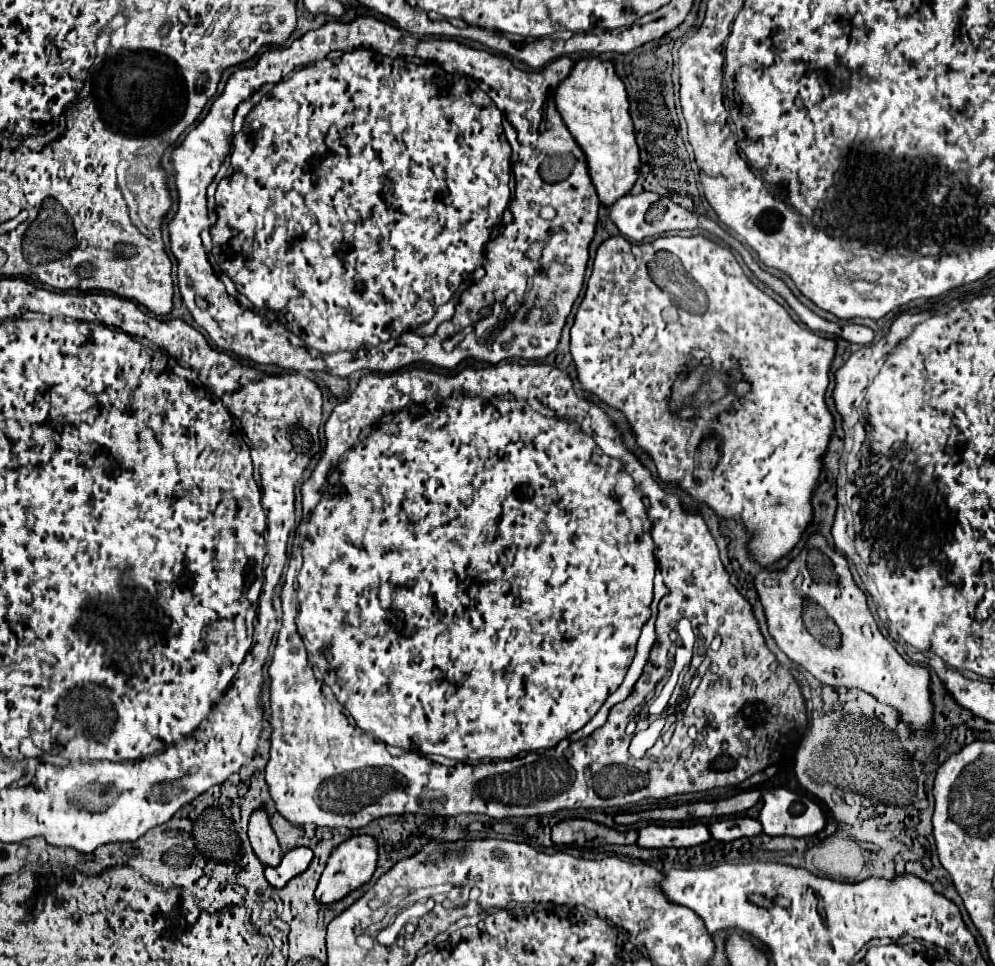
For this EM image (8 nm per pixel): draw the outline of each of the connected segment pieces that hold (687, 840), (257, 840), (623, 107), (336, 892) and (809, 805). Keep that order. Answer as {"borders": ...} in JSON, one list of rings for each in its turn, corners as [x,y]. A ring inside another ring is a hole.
{"borders":[[[[702,823],[696,825],[646,825],[638,829],[636,845],[644,849],[664,849],[664,847],[694,847],[710,841],[708,829]]],[[[264,809],[254,811],[254,815],[250,817],[250,825],[248,825],[248,837],[250,837],[250,845],[254,855],[258,857],[258,861],[266,867],[278,867],[280,859],[282,859],[282,851],[278,845],[278,839],[268,823],[268,815]]],[[[592,57],[578,59],[570,75],[560,81],[554,93],[554,103],[570,135],[586,155],[588,173],[592,185],[596,187],[600,205],[612,205],[632,189],[640,169],[640,153],[634,139],[634,125],[628,113],[628,97],[622,79],[614,71],[614,65],[610,61]]],[[[358,835],[358,837],[352,837],[348,841],[344,841],[338,849],[332,851],[330,859],[328,859],[328,865],[320,877],[320,883],[318,883],[318,889],[314,893],[316,901],[320,901],[322,905],[330,905],[330,903],[336,903],[340,899],[344,899],[348,893],[356,891],[358,887],[362,887],[364,883],[368,883],[372,879],[372,873],[376,869],[376,841],[368,835]]],[[[788,789],[766,791],[762,795],[762,809],[758,821],[762,833],[768,837],[810,837],[824,829],[824,811],[806,795],[792,793]]]]}

